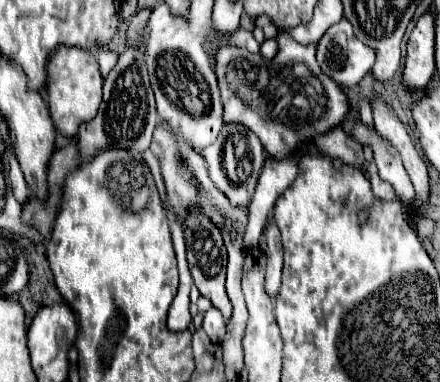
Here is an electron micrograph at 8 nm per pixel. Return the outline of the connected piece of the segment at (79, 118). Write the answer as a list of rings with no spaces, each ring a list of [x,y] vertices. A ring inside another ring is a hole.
[[[78,46],[58,48],[48,62],[48,106],[58,132],[74,138],[82,122],[90,122],[102,102],[102,76],[94,52]]]

